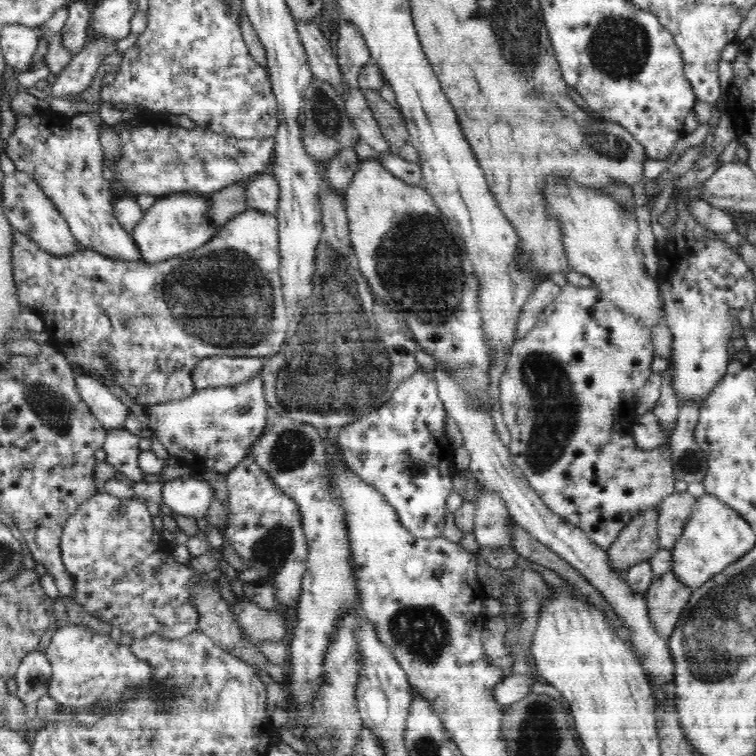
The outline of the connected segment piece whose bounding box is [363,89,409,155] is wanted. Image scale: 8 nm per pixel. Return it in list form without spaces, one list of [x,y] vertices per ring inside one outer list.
[[[365,89],[363,97],[366,99],[384,139],[390,143],[391,152],[398,155],[401,146],[409,140],[409,132],[402,113],[396,106],[386,102],[378,91]]]

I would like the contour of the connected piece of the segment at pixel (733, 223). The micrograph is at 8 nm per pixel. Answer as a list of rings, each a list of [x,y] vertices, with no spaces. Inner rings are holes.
[[[696,199],[688,203],[688,211],[692,212],[692,217],[704,228],[718,234],[732,232],[738,228],[738,216],[728,211],[716,209],[702,199]]]

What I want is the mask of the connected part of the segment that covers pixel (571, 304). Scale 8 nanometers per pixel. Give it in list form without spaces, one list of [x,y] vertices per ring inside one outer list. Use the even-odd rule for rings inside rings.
[[[576,287],[558,295],[554,302],[550,302],[546,306],[546,310],[540,315],[536,326],[524,338],[517,339],[512,344],[508,356],[506,368],[500,378],[499,401],[502,405],[504,423],[512,436],[512,442],[508,447],[511,461],[524,474],[529,486],[533,487],[533,490],[540,495],[545,505],[553,513],[564,517],[571,525],[581,528],[593,540],[594,544],[608,550],[620,531],[632,520],[632,517],[641,511],[658,506],[668,494],[675,492],[674,484],[677,479],[673,472],[672,450],[667,445],[648,450],[638,448],[630,430],[635,425],[636,396],[653,373],[651,364],[655,357],[655,350],[652,344],[651,329],[646,327],[642,321],[638,322],[634,315],[618,308],[600,293],[598,287]]]

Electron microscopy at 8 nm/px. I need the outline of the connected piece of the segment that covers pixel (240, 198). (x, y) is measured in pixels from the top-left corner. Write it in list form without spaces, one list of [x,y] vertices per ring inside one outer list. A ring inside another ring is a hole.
[[[243,183],[226,186],[226,188],[209,193],[207,196],[208,203],[211,205],[210,218],[215,225],[226,224],[249,210],[248,201],[244,196]]]

